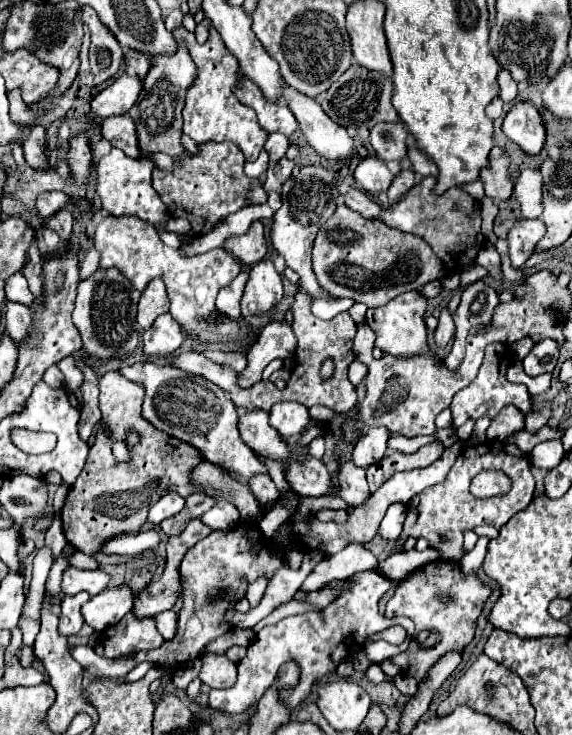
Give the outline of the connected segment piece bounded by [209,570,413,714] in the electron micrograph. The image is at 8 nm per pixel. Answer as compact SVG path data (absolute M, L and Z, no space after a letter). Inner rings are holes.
M375 570L355 574L349 580L351 580L351 590L343 592L323 612L305 612L305 614L289 616L273 626L265 626L263 630L259 630L255 642L247 648L245 658L237 664L237 682L231 688L211 690L209 706L231 714L249 712L251 708L255 708L261 694L267 690L267 686L273 684L279 666L289 660L295 660L301 668L301 680L293 690L287 690L287 688L281 690L283 702L291 710L295 710L309 696L315 680L329 674L331 670L335 670L343 658L349 658L349 652L353 658L357 652L363 650L369 656L369 660L373 660L373 662L381 662L385 658L391 658L391 656L403 652L405 646L409 646L409 642L413 638L413 622L409 618L393 618L391 620L387 616L377 614L377 600L391 588L393 582ZM397 624L403 626L407 632L407 638L401 644L393 646L387 640L377 640L377 642L367 644L369 634L379 634ZM357 630L361 630L361 648L357 648L357 636L355 636Z

